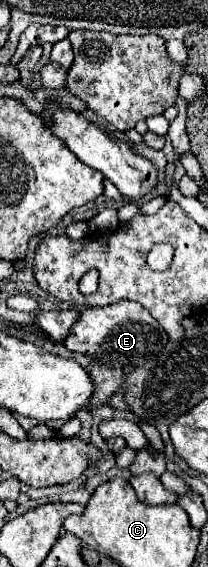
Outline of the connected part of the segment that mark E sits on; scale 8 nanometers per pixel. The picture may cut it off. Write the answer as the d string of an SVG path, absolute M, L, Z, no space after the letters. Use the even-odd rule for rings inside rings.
M123 299L101 309L99 307L83 309L63 345L71 353L83 357L89 355L89 359L99 361L109 369L125 369L127 365L143 365L145 361L157 357L165 349L167 337L161 325L157 325L157 321L149 315L149 311L143 305Z

